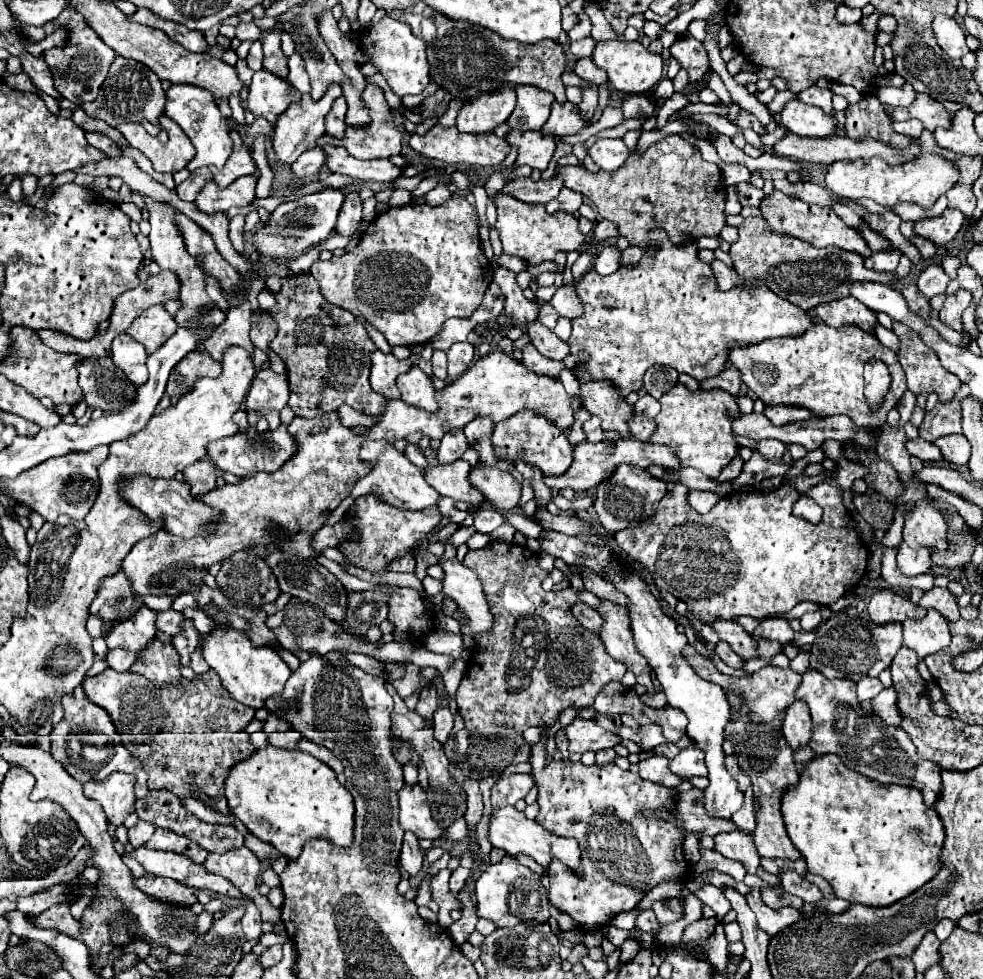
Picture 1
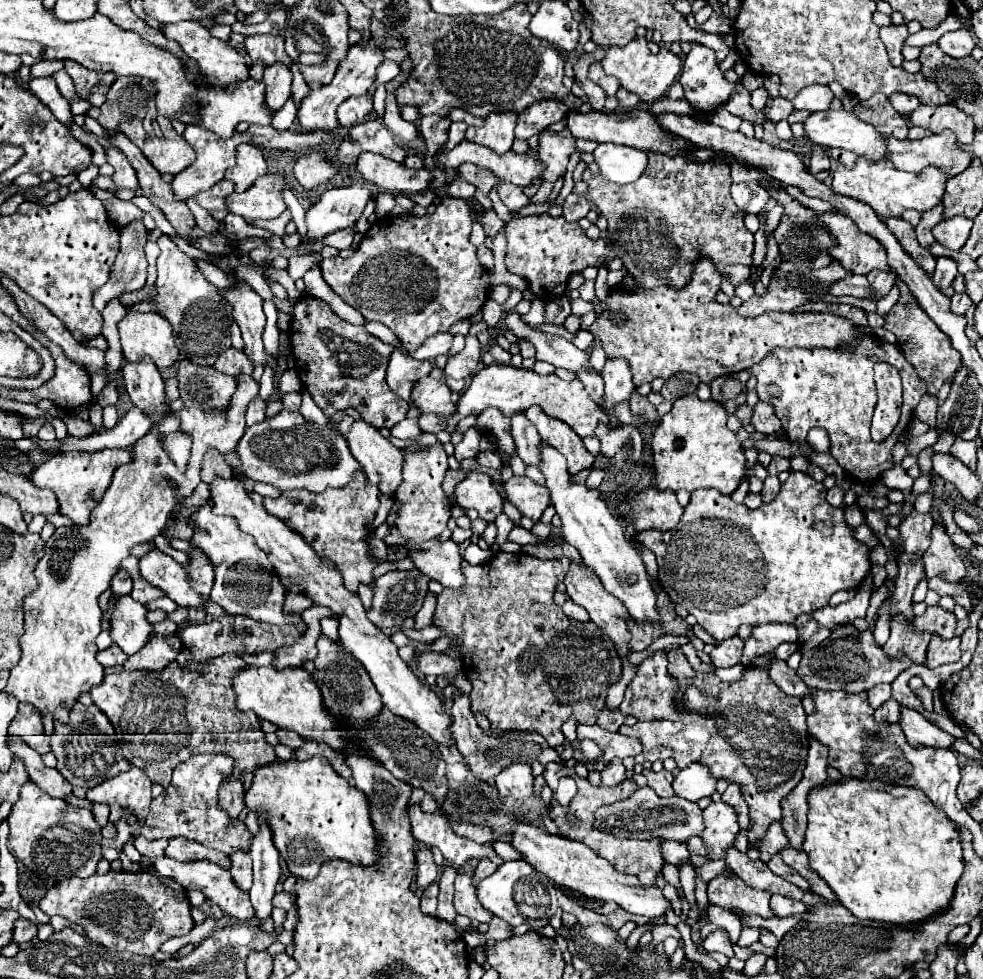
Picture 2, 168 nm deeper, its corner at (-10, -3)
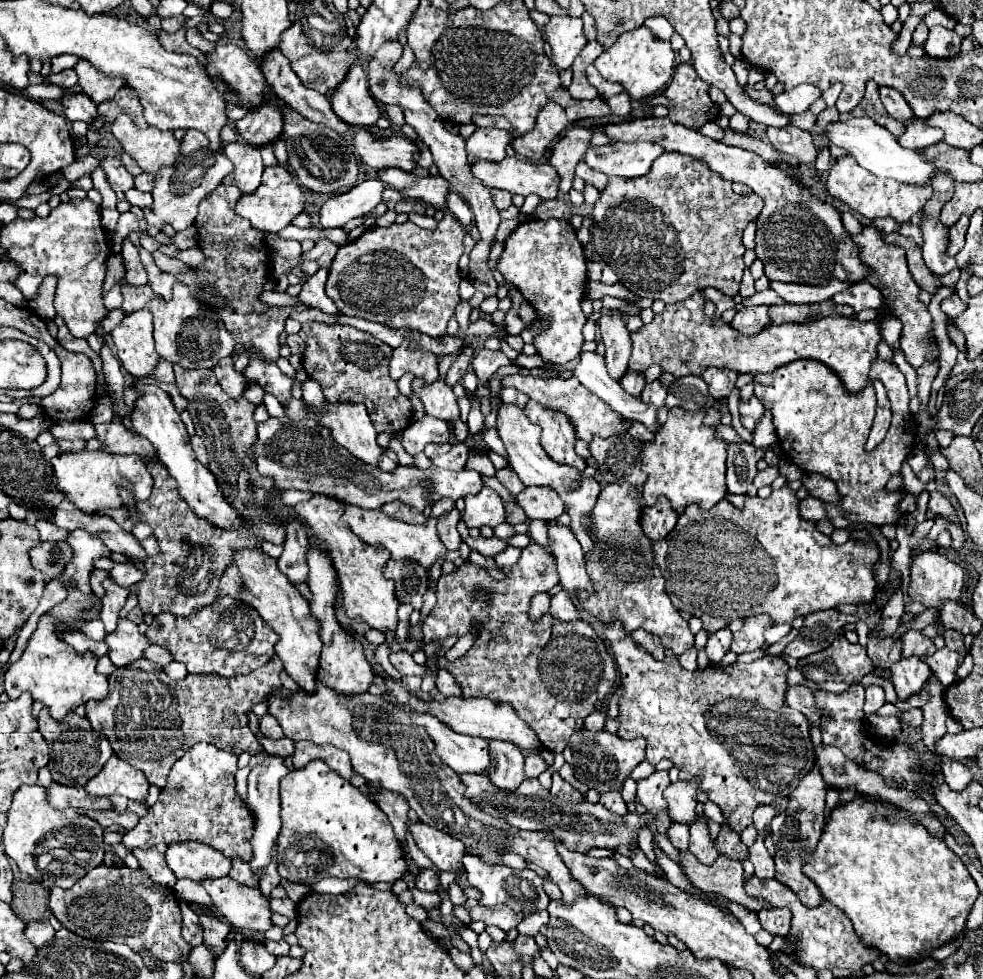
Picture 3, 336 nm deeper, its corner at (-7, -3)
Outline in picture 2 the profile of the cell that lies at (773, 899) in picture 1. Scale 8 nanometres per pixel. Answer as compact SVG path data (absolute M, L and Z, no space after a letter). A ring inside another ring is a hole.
M774 894L770 900L770 908L774 912L774 916L778 918L786 918L786 916L794 916L794 914L802 914L806 912L806 906L798 900L790 900L786 896L778 896Z

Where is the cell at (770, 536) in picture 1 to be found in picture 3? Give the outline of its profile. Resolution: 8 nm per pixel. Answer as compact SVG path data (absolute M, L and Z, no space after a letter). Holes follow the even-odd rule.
M783 486L779 490L773 490L771 498L747 498L745 500L745 508L739 510L735 508L729 500L721 500L717 506L713 506L711 510L701 510L697 504L691 504L685 508L685 512L679 516L677 520L677 528L675 532L665 538L665 540L659 540L659 542L653 542L653 552L655 552L655 564L659 566L663 578L665 578L665 592L669 594L673 606L677 610L687 610L691 616L697 616L703 620L703 630L707 634L715 634L717 630L721 628L727 628L731 620L737 620L737 618L749 618L749 616L755 616L755 614L769 614L775 622L793 622L795 618L799 616L807 616L811 612L817 612L817 610L829 610L829 608L835 608L843 602L851 602L851 604L859 604L859 602L871 602L875 590L877 590L877 582L873 578L873 564L879 560L879 548L875 542L847 542L843 546L837 546L833 544L831 536L819 532L815 528L815 522L811 520L805 520L801 514L799 514L799 504L801 500L797 498L797 492L791 490L789 486Z

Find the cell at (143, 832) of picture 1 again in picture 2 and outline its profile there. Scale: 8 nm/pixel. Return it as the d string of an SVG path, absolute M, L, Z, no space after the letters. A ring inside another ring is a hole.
M138 838L134 842L134 848L148 858L160 858L164 856L164 850L168 846L168 840L146 840L146 838Z

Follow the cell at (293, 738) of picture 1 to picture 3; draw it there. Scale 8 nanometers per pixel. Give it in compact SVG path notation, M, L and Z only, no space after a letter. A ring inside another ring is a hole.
M267 714L267 716L261 718L259 728L261 728L261 732L263 732L267 738L271 738L271 740L281 740L281 738L285 738L279 722L277 722L271 714Z

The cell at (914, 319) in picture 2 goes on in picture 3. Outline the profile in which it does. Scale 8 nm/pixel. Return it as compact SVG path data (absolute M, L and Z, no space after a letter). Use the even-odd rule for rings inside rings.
M863 226L863 230L855 236L851 236L855 246L859 248L859 260L867 266L867 280L881 288L885 300L887 300L887 308L891 310L891 314L901 320L903 324L903 332L899 338L899 346L907 358L907 362L917 370L919 366L923 366L925 362L933 362L939 358L939 344L937 338L933 334L933 320L931 314L927 310L927 304L923 304L919 300L919 292L921 288L915 284L915 280L911 278L911 272L907 268L907 260L905 254L899 246L887 244L881 238L881 232L875 226Z

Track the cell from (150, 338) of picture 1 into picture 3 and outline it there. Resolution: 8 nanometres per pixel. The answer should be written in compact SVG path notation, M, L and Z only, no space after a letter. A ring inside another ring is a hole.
M137 310L121 320L111 332L117 346L117 358L121 366L137 378L151 376L161 362L153 340L153 314L149 310Z

